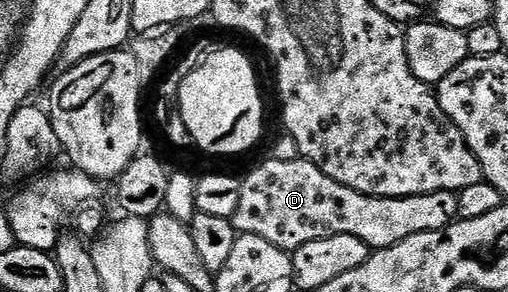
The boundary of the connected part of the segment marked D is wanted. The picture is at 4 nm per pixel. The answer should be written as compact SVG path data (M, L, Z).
M306 158L266 161L242 180L241 199L232 221L236 232L261 235L290 253L313 239L337 234L357 235L372 251L388 249L409 239L409 235L441 231L455 224L459 215L454 193L437 191L412 197L370 197L330 179Z

